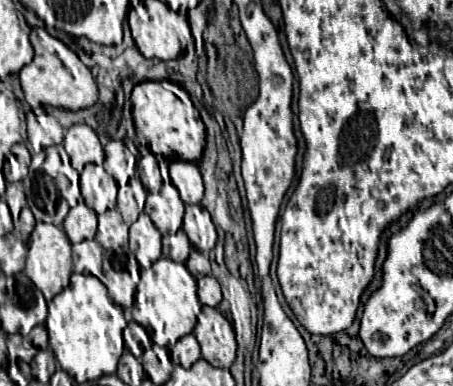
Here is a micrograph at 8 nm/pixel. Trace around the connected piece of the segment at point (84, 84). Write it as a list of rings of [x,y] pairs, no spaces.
[[[33,27],[31,29],[31,45],[35,49],[35,57],[29,65],[25,65],[19,73],[21,87],[25,93],[25,101],[29,103],[32,112],[41,124],[41,118],[50,119],[51,107],[61,107],[61,109],[87,109],[95,105],[97,101],[97,83],[91,75],[91,71],[81,63],[81,59],[59,39],[51,37],[45,29]]]

